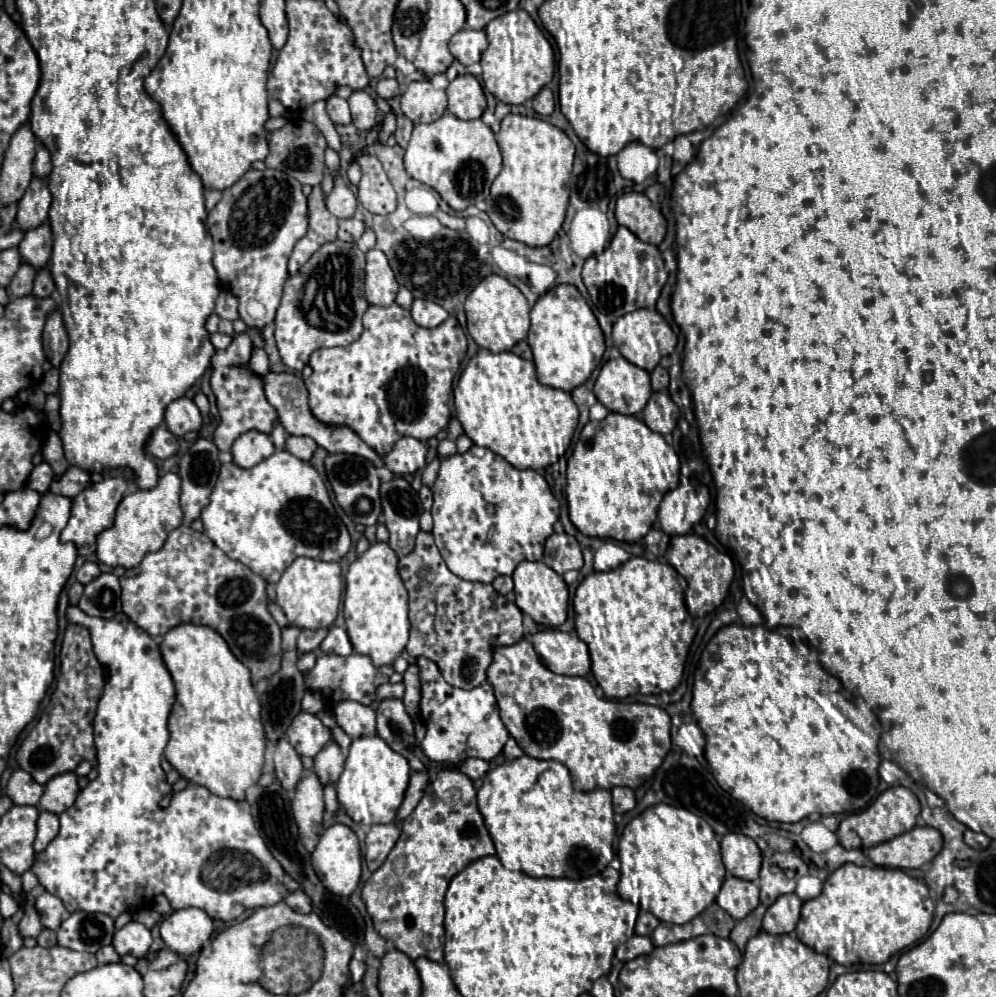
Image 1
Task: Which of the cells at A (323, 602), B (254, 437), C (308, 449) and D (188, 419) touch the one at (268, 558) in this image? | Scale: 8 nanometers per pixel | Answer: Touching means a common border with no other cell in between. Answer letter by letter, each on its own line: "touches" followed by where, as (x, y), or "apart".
A: touches (305, 557)
B: touches (255, 464)
C: touches (295, 455)
D: apart

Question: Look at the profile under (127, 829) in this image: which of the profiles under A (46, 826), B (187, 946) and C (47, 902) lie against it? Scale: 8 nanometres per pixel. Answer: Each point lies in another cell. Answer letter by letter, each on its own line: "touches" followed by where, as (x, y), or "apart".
A: touches (53, 838)
B: touches (201, 909)
C: touches (57, 897)

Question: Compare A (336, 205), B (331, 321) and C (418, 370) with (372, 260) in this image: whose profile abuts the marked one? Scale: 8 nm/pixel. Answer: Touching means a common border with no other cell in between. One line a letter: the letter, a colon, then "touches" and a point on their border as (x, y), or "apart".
A: apart
B: touches (363, 280)
C: touches (382, 305)

